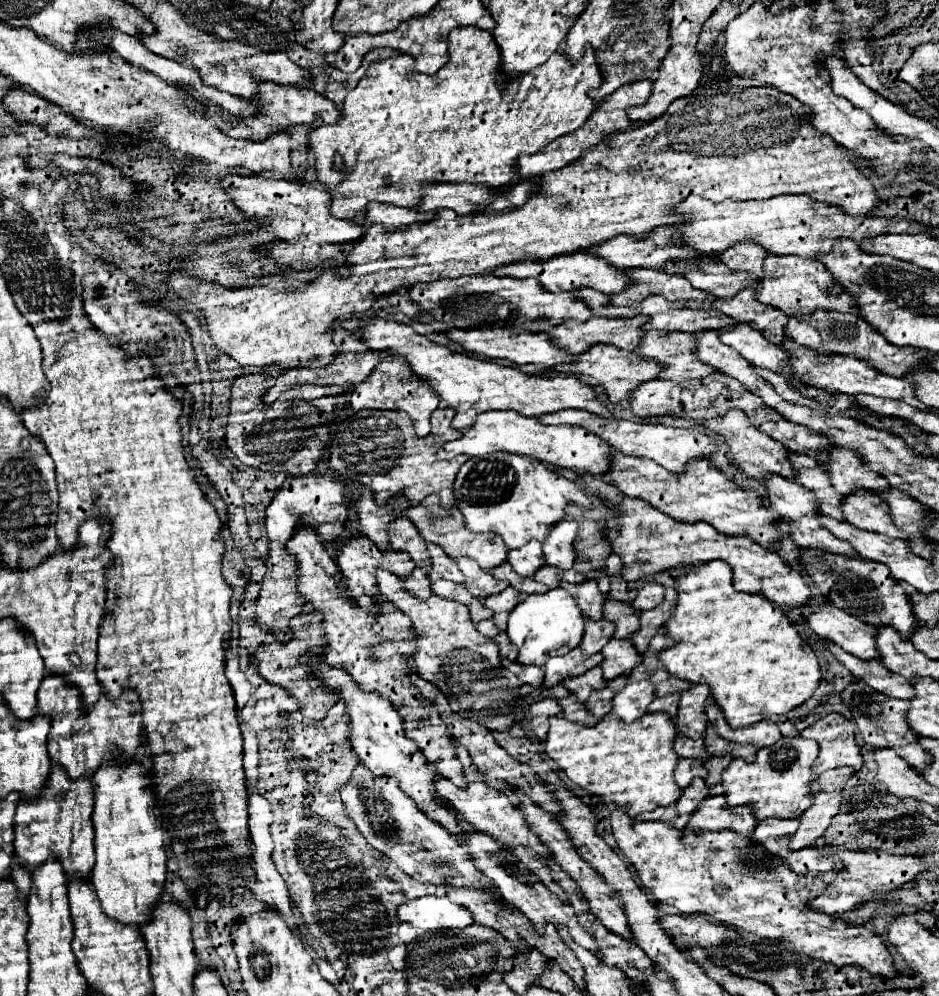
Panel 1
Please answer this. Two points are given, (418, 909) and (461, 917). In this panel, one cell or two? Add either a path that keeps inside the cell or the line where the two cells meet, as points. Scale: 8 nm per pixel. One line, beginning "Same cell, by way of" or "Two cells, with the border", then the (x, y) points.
Same cell, by way of (440, 909)

